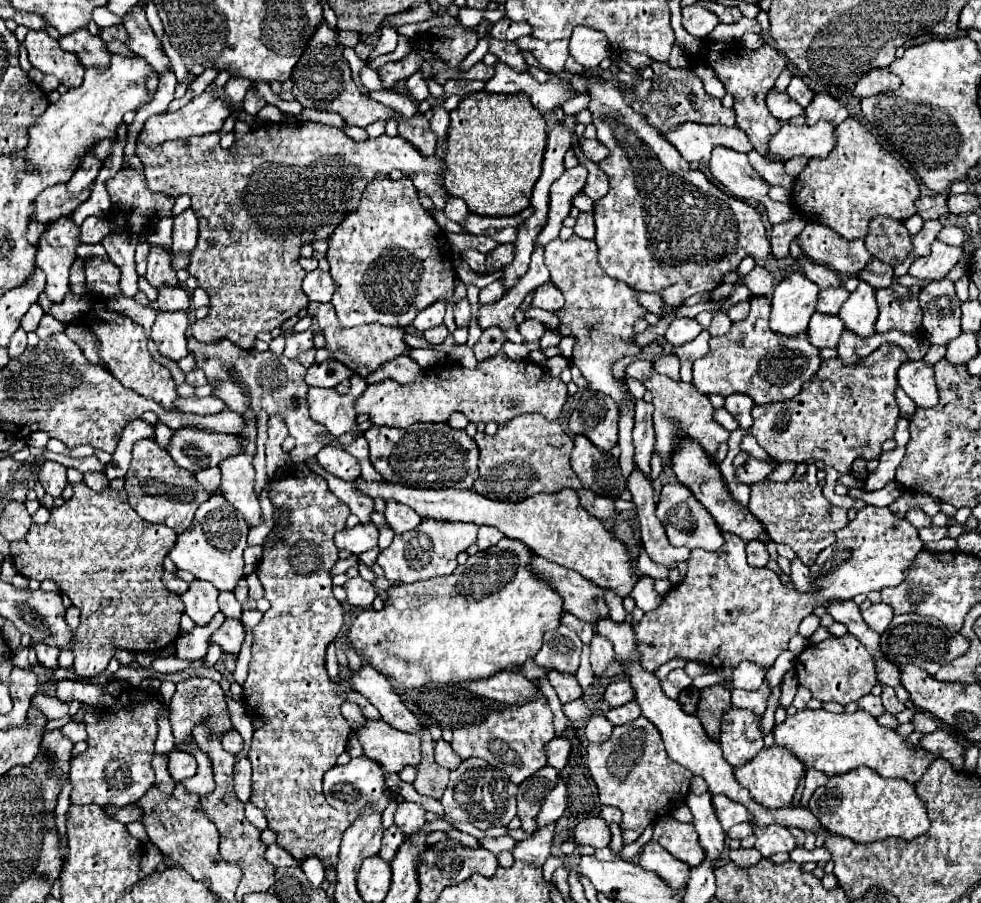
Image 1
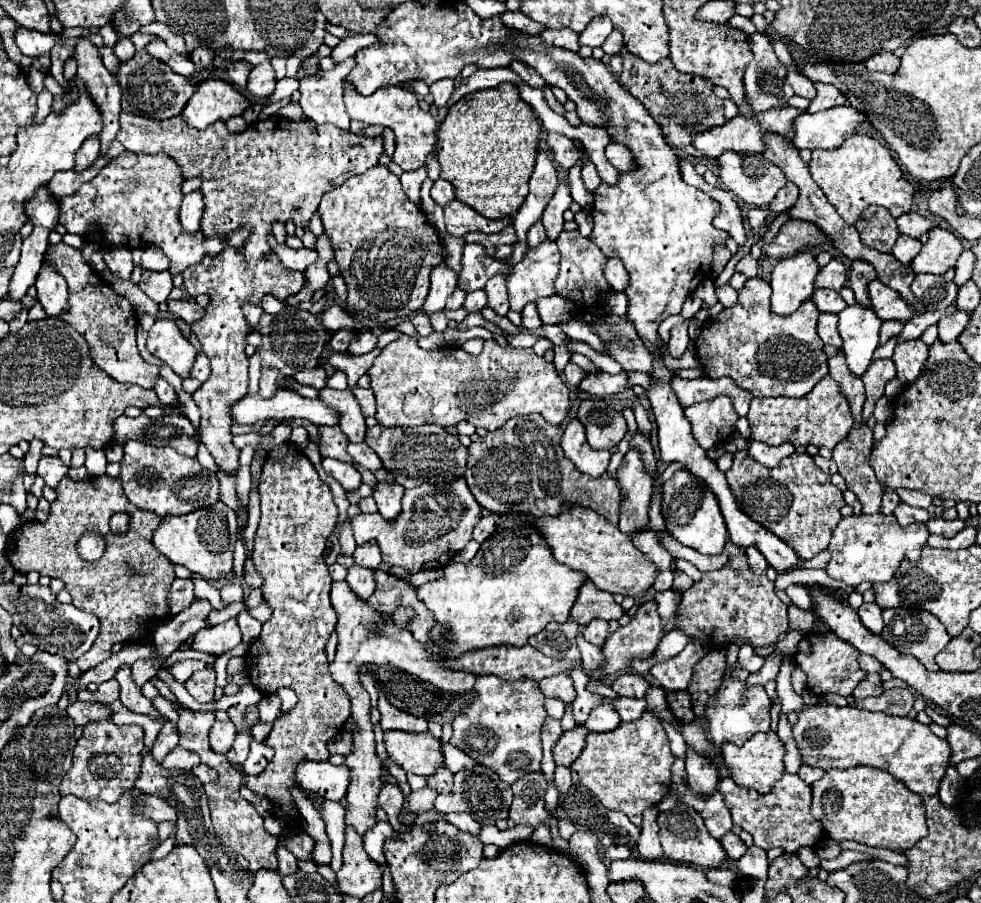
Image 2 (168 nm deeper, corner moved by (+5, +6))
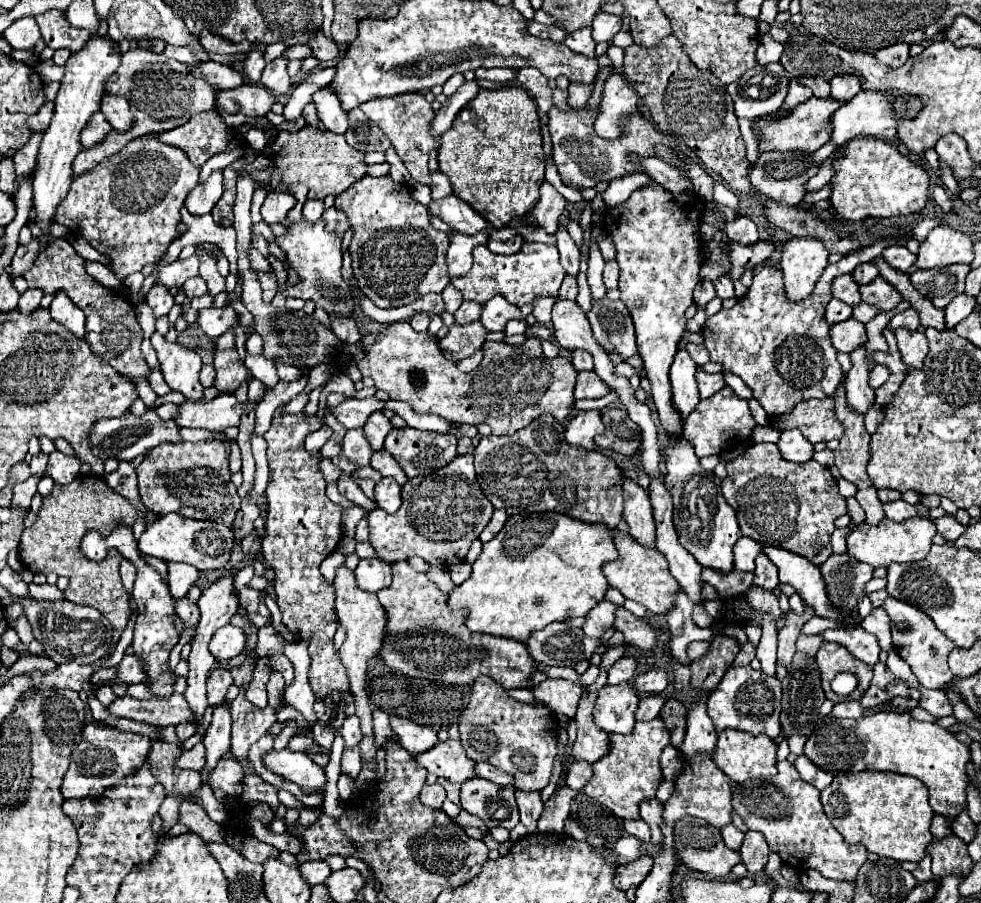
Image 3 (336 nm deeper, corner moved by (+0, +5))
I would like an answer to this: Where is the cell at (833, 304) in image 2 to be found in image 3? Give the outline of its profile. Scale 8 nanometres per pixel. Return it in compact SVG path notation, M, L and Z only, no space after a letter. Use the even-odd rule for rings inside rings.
M831 298L831 302L827 304L827 310L825 310L825 318L829 324L835 324L835 322L843 322L847 318L851 318L851 306L849 304L843 304L843 300L837 300L837 298Z

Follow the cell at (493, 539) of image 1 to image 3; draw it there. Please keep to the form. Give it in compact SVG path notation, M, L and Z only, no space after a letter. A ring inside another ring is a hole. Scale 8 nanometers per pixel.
M495 510L495 512L493 512L493 518L491 518L489 524L485 526L485 530L481 532L479 540L481 540L481 542L489 542L489 540L505 526L505 522L507 522L507 512L505 512L505 510Z

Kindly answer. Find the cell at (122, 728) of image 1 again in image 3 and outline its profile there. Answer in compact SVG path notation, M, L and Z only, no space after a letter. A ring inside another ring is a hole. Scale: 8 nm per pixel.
M89 724L83 730L83 742L73 750L71 764L65 774L61 794L63 798L95 798L103 796L105 790L113 788L125 776L131 776L139 770L151 748L149 736L135 734L135 732L121 732L117 728L103 728L97 724Z

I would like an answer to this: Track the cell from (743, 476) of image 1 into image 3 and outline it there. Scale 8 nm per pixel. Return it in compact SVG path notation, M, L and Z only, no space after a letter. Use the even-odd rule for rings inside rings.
M783 432L779 442L777 442L777 448L783 456L783 460L789 460L789 462L797 462L797 464L803 464L805 460L811 460L813 456L813 444L805 440L805 436L801 432Z

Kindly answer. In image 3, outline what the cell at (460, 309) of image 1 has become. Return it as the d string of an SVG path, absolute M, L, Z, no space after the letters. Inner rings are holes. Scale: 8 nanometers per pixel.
M451 284L443 290L443 300L445 300L445 308L447 308L447 312L455 312L461 304L463 304L463 296L461 296L461 292L457 290L457 288L453 288Z

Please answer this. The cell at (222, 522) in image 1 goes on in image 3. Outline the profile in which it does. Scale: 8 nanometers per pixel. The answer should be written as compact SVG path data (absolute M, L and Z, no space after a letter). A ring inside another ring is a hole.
M179 514L159 516L153 524L145 528L145 532L139 538L141 552L167 562L185 562L201 572L225 568L231 548L233 548L233 530L229 526L211 520L191 520Z

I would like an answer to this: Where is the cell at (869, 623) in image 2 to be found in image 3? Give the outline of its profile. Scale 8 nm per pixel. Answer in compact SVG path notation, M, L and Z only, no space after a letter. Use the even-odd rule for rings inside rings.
M875 608L871 614L867 614L863 618L863 622L861 622L861 628L877 636L881 650L885 650L885 652L893 650L893 644L891 644L891 622L889 622L889 616L885 614L883 608Z

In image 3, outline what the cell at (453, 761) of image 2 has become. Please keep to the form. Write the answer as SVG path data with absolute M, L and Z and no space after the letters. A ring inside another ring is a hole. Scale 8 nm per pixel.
M475 762L475 774L479 778L487 778L495 784L501 784L501 786L509 786L511 784L511 776L507 776L503 770L487 764L487 762Z

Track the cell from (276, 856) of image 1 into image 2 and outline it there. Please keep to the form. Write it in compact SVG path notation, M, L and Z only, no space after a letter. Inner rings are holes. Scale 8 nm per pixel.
M282 843L278 845L278 863L280 863L280 867L278 867L278 873L280 873L280 875L294 875L294 873L298 871L296 857L294 857L290 851L286 851L286 849L282 847Z

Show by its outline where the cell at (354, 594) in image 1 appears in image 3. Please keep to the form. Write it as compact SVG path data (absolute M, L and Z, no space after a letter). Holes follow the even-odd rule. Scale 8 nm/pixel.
M361 560L355 568L357 586L365 592L377 592L391 584L391 564L383 560Z

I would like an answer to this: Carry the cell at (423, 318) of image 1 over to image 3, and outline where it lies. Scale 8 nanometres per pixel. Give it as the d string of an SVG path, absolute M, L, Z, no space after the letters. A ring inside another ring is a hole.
M455 232L451 236L451 246L447 250L447 272L449 272L449 278L465 276L471 270L471 264L473 264L471 250L475 246L479 246L479 244L487 244L487 236L489 236L489 232L483 232L483 234L479 232L479 234L473 234L473 236Z

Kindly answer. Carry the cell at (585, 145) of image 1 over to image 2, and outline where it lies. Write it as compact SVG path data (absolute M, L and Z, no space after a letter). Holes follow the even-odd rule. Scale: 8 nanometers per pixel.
M610 143L610 145L606 147L606 157L608 157L608 161L610 161L618 171L622 171L622 173L636 169L634 157L630 155L628 147L622 145L622 143Z

